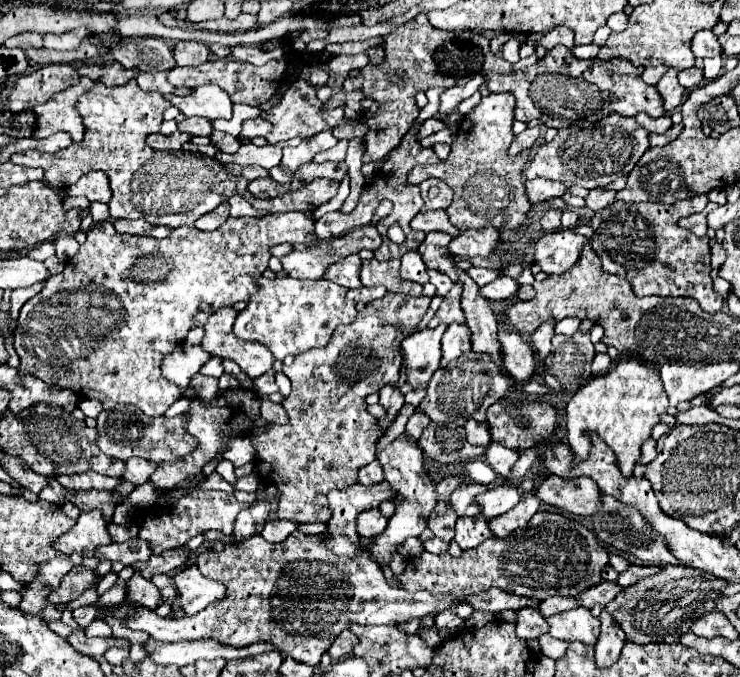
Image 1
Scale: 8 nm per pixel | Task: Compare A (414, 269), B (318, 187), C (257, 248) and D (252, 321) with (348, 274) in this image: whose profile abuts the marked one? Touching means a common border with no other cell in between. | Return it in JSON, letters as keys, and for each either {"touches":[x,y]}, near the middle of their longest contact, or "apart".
{"A":"apart","B":"apart","C":"apart","D":{"touches":[335,283]}}

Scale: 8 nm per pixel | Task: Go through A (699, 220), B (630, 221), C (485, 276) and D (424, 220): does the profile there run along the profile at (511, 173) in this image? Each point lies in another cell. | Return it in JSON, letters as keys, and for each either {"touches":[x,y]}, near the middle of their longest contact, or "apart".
{"A":"apart","B":"apart","C":"apart","D":{"touches":[452,223]}}

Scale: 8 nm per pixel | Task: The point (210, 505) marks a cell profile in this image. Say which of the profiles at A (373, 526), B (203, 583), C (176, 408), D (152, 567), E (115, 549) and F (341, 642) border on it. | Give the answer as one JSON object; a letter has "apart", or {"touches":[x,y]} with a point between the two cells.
{"A":"apart","B":"apart","C":"apart","D":{"touches":[167,549]},"E":{"touches":[146,544]},"F":"apart"}

